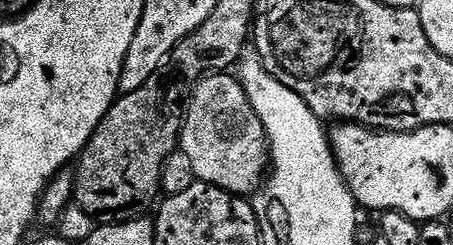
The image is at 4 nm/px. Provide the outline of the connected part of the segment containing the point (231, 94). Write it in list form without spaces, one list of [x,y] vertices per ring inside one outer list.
[[[221,72],[209,74],[196,83],[188,130],[184,130],[179,153],[188,157],[199,181],[241,196],[251,195],[261,188],[270,170],[268,136],[239,77]]]

